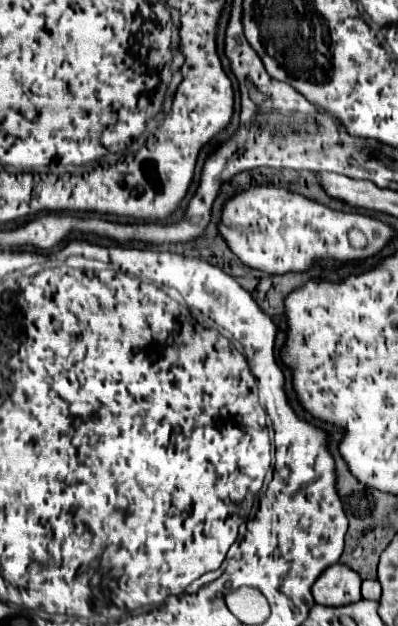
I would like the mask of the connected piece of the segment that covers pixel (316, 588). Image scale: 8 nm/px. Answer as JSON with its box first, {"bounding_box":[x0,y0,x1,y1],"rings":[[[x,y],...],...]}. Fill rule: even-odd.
{"bounding_box":[312,563,360,605],"rings":[[[336,563],[328,567],[312,585],[312,595],[314,601],[320,605],[350,605],[360,601],[360,575],[352,571],[350,567]]]}

